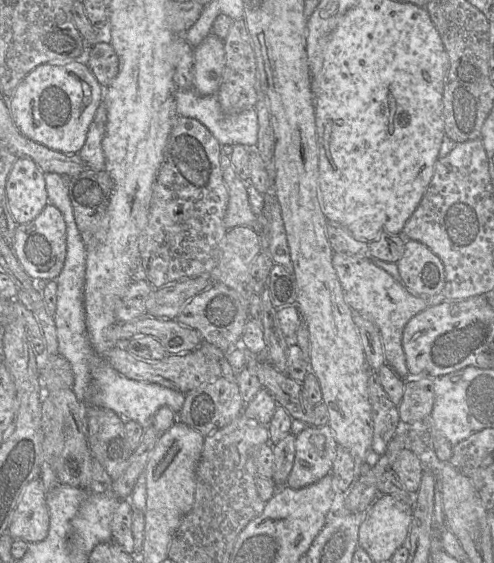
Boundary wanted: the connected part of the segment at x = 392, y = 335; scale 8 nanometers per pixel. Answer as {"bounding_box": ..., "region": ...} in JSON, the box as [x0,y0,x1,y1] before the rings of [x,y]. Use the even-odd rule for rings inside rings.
{"bounding_box":[332,252,445,379],"region":[[[334,252],[332,265],[348,306],[352,311],[360,313],[378,327],[386,364],[402,379],[412,378],[409,375],[402,347],[403,329],[413,316],[431,305],[445,301],[443,297],[420,297],[412,294],[401,282],[396,281],[389,273],[376,266],[370,256]]]}

